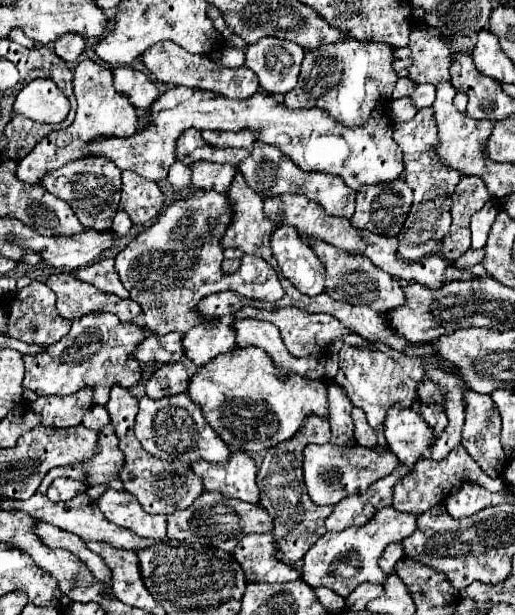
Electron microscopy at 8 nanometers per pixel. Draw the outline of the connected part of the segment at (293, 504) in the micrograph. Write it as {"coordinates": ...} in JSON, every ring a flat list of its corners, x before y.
{"coordinates":[[310,414,296,436,270,448,256,478,256,484,260,488,260,504,274,518,272,534,276,542,276,556,284,564,296,564,304,556,304,552,308,552,316,536,322,536,326,532,322,526,322,520,326,520,326,516,332,512,332,506,316,506,304,488,302,450,310,442,316,442,316,444,330,442,330,422,324,420,322,416]]}

